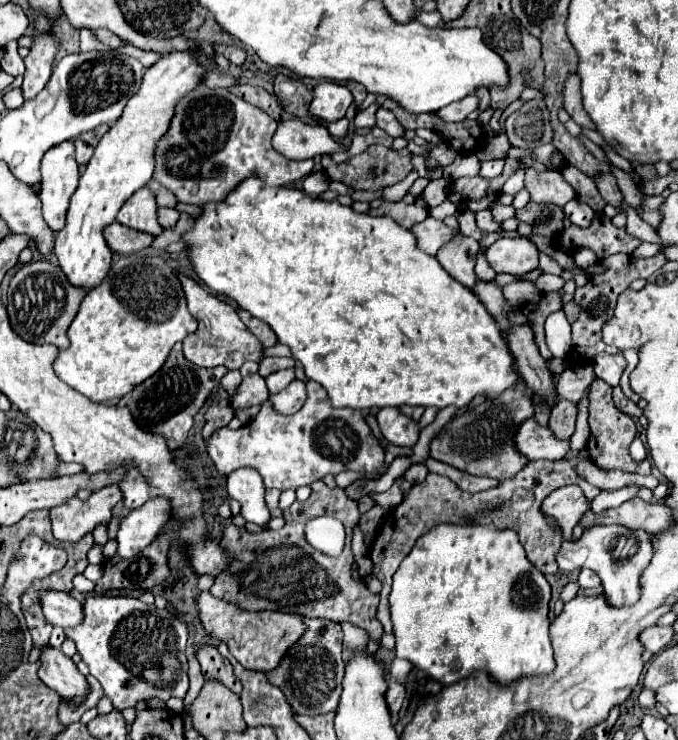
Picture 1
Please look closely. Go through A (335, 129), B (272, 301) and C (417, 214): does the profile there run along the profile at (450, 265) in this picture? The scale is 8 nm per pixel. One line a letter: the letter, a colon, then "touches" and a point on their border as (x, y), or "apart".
A: apart
B: touches (452, 276)
C: apart

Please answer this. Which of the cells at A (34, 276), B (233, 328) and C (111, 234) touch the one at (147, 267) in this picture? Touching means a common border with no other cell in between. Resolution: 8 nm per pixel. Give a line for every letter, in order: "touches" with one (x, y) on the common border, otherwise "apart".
A: touches (72, 321)
B: touches (187, 307)
C: touches (135, 253)

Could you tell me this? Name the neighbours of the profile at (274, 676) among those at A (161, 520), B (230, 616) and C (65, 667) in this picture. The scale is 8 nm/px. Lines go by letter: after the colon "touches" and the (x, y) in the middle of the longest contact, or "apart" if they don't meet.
A: apart
B: touches (290, 647)
C: apart

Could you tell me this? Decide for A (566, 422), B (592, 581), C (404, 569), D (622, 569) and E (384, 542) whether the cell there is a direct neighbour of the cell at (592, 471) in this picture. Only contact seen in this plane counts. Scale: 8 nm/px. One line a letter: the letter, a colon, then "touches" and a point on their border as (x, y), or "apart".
A: apart
B: apart
C: apart
D: apart
E: touches (574, 466)

